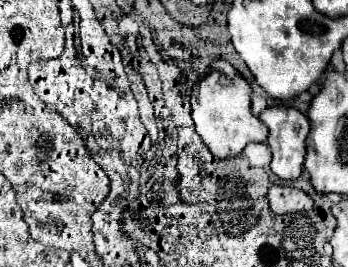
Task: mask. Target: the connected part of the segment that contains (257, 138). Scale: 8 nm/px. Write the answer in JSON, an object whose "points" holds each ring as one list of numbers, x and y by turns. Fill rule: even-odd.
{"points":[[216,60,210,64,210,74,206,74,198,82,198,92,192,98,192,120,196,126,196,134,208,146,214,156,234,158,240,156,242,150,250,142,266,142,268,128,250,112,250,86,236,72,236,68,224,60],[220,76,226,76,226,84,220,82]]}

